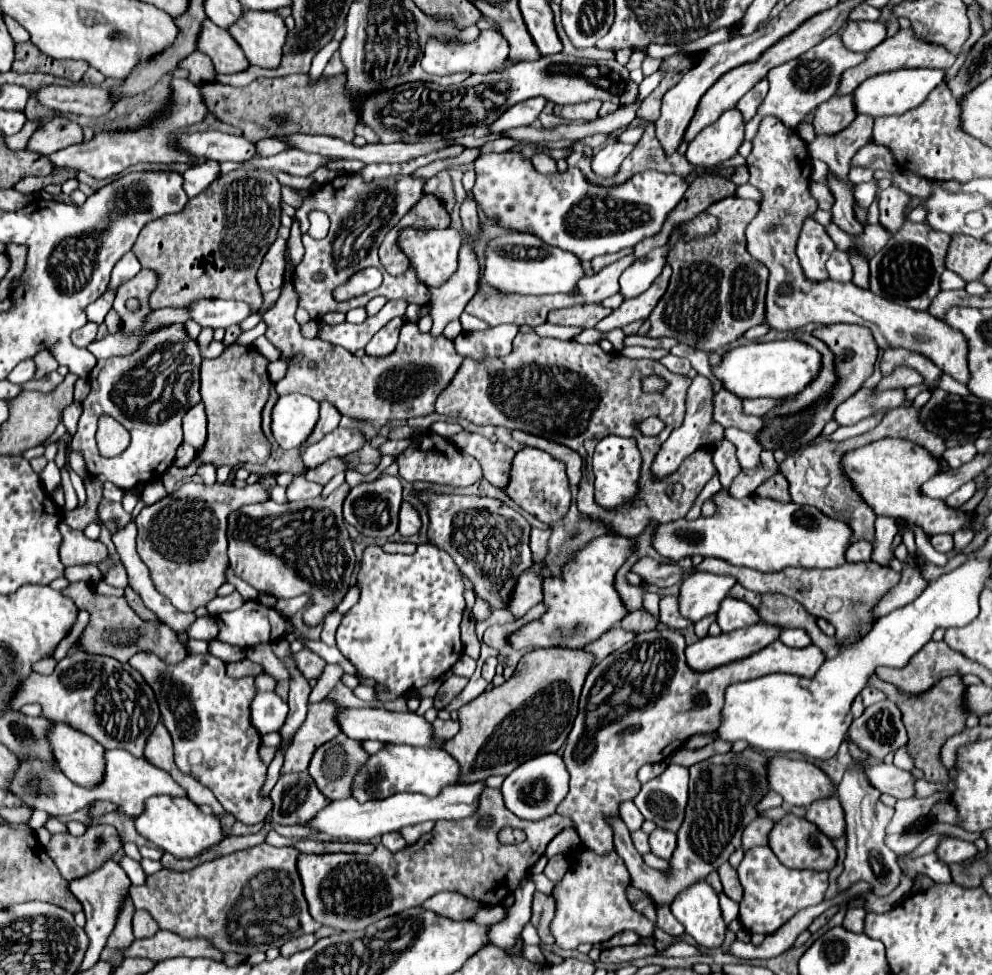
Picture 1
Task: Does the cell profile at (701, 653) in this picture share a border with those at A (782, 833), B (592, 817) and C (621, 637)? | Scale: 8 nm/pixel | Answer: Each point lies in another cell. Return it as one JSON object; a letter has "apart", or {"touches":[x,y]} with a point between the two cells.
{"A":"apart","B":{"touches":[722,664]},"C":"apart"}

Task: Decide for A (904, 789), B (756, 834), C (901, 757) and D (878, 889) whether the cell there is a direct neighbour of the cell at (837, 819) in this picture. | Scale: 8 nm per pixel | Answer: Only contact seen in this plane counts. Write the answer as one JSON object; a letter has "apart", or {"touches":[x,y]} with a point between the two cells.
{"A":"apart","B":"apart","C":"apart","D":{"touches":[843,812]}}

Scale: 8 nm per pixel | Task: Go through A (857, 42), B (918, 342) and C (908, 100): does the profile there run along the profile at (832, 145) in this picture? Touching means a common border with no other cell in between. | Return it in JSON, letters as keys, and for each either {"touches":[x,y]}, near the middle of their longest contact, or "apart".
{"A":"apart","B":{"touches":[808,151]},"C":{"touches":[865,114]}}

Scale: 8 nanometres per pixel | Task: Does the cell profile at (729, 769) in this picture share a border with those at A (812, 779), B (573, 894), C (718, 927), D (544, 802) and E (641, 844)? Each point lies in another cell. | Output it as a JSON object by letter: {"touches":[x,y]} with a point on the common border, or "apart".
{"A":{"touches":[766,772]},"B":{"touches":[624,863]},"C":{"touches":[686,888]},"D":"apart","E":{"touches":[634,844]}}

